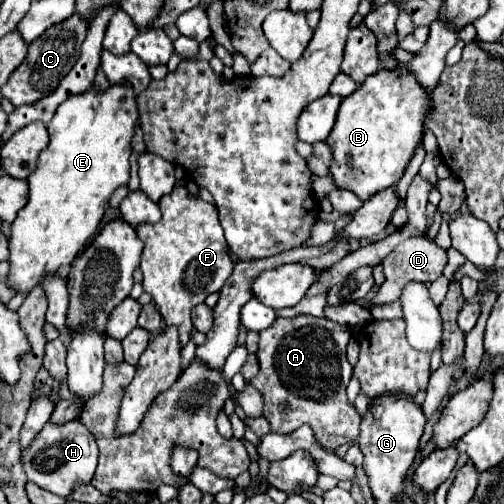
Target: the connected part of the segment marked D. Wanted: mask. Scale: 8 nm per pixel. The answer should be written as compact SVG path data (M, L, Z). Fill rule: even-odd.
M410 238L406 242L402 242L396 250L392 250L392 254L388 254L388 258L384 258L382 266L384 266L384 276L386 276L386 282L380 286L376 298L368 304L374 306L374 304L386 304L386 302L394 302L400 298L404 286L408 282L432 282L436 280L444 266L446 266L448 258L446 258L446 250L438 248L434 244L434 240L426 240L426 238Z

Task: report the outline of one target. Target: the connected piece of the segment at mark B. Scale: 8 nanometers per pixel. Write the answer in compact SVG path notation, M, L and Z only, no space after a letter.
M406 64L368 76L358 90L342 100L336 128L326 140L334 154L330 174L336 186L354 192L360 200L394 186L422 144L424 118L428 118L430 110L428 90L412 78Z

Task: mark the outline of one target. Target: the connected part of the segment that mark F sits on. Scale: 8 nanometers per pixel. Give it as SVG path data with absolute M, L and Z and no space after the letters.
M176 186L158 202L162 220L136 228L144 242L140 270L144 274L144 292L152 294L164 322L178 326L180 342L186 346L192 330L192 308L202 304L210 292L218 292L234 270L234 260L228 254L218 210L200 196L190 194L184 186Z

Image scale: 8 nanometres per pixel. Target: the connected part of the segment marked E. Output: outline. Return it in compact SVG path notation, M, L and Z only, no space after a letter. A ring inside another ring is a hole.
M110 86L108 90L86 90L76 98L62 102L48 124L50 144L38 158L38 168L28 176L28 204L20 210L12 224L10 234L10 276L8 284L18 292L30 292L40 284L42 276L70 264L78 252L96 234L98 224L108 208L108 200L114 190L126 186L130 180L130 156L132 136L138 128L140 114L136 108L136 96L128 86Z

